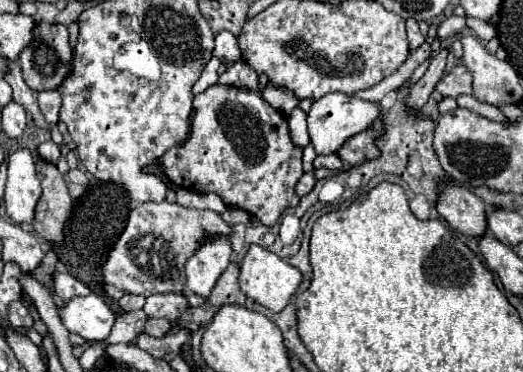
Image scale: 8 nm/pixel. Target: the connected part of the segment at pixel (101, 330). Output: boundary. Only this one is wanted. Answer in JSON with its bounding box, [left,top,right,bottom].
[58,293,116,341]

